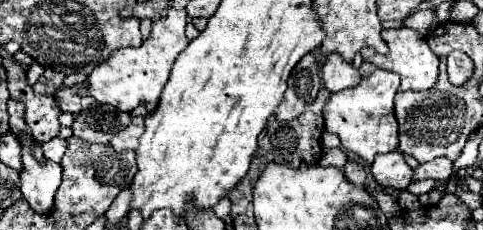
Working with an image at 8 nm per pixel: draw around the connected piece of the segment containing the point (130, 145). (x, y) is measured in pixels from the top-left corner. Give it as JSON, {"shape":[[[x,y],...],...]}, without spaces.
{"shape":[[[134,117],[126,129],[122,129],[118,135],[114,135],[114,139],[110,139],[110,145],[118,153],[124,149],[136,149],[142,133],[144,133],[144,117]]]}

